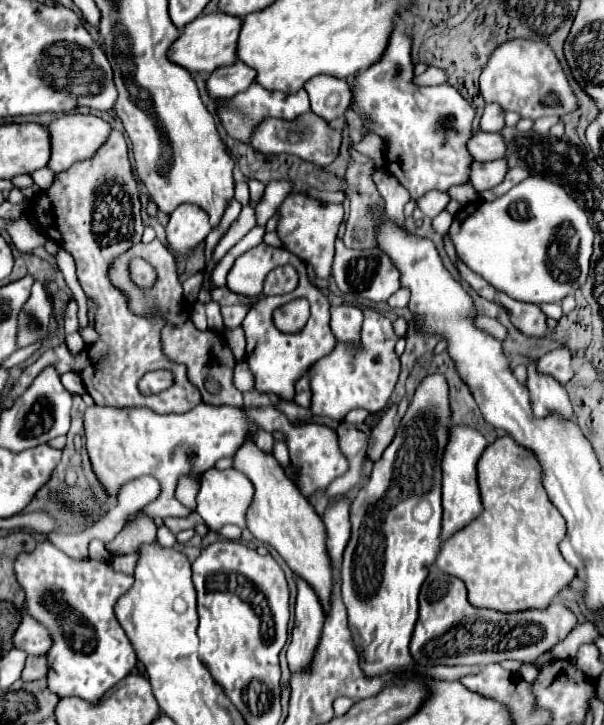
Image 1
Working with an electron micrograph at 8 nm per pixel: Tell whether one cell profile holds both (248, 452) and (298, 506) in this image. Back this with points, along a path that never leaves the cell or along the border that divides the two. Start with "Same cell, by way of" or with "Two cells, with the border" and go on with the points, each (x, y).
Same cell, by way of (271, 480)

